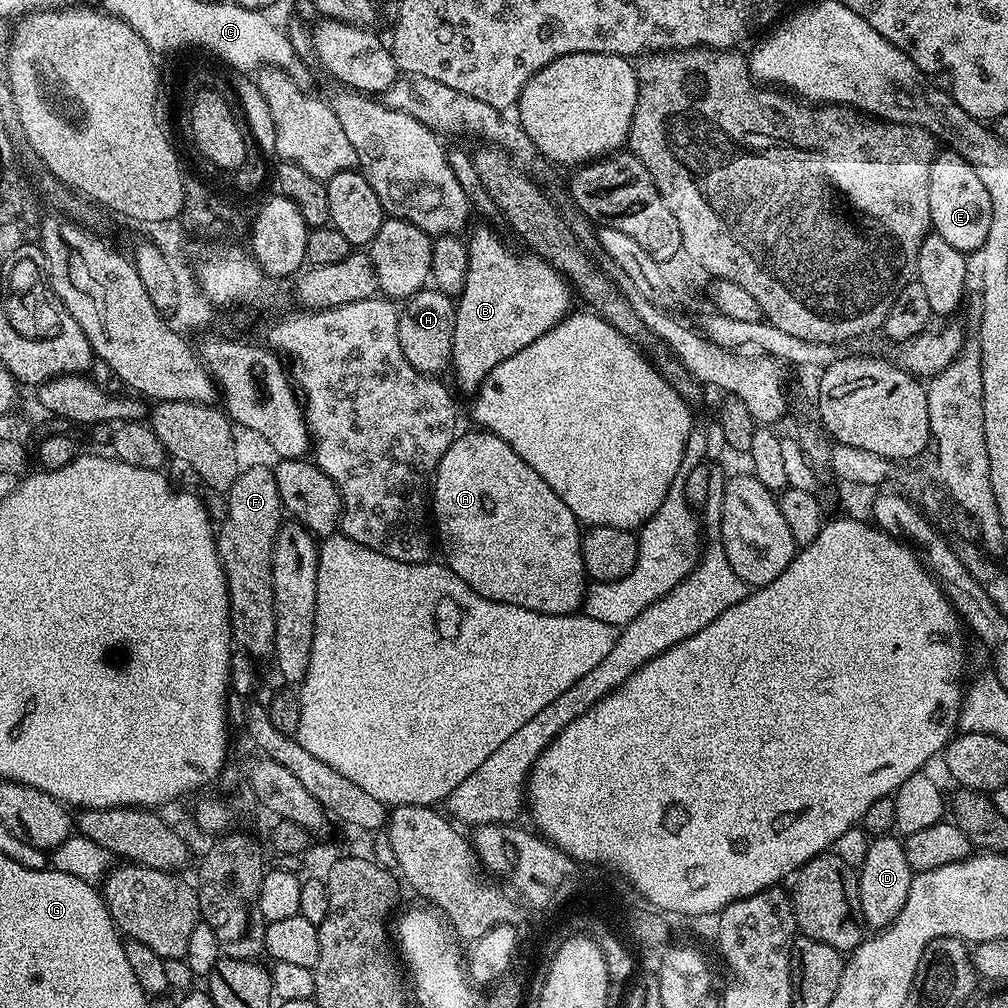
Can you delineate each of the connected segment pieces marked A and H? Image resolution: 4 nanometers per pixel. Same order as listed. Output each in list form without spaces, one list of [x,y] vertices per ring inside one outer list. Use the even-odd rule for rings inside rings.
[[[475,431],[468,432],[465,436],[464,433],[457,435],[452,445],[446,450],[446,454],[442,454],[436,467],[436,475],[430,484],[430,512],[434,517],[434,532],[438,537],[439,551],[440,548],[444,551],[445,558],[443,557],[443,559],[446,561],[447,567],[451,568],[454,574],[458,574],[458,578],[462,578],[462,582],[466,582],[478,594],[503,604],[512,604],[517,610],[541,612],[544,616],[579,613],[590,587],[590,580],[582,562],[582,546],[580,545],[582,525],[580,521],[570,510],[570,506],[566,506],[566,502],[562,502],[562,498],[558,498],[558,494],[554,494],[554,490],[550,490],[550,486],[546,486],[542,474],[538,474],[538,470],[534,470],[534,466],[530,466],[518,454],[514,454],[514,450],[505,440],[498,438],[492,432]]]
[[[425,286],[403,301],[399,313],[398,342],[402,342],[402,354],[406,354],[406,362],[427,376],[439,377],[444,374],[440,372],[447,373],[452,363],[454,346],[456,305],[453,297],[439,292],[435,286]]]

